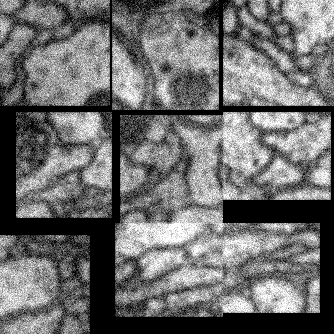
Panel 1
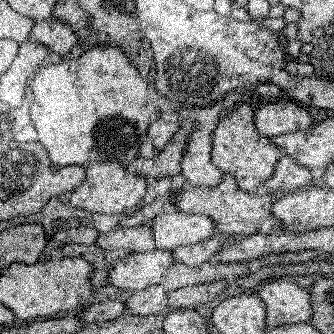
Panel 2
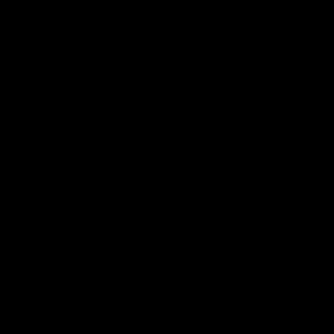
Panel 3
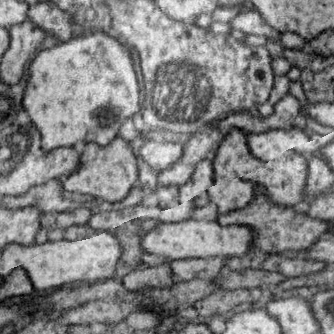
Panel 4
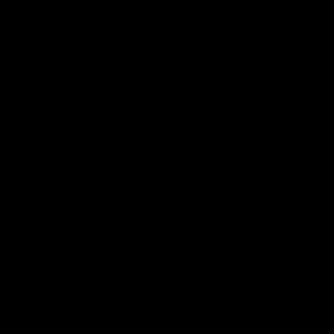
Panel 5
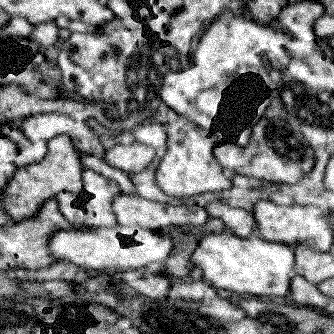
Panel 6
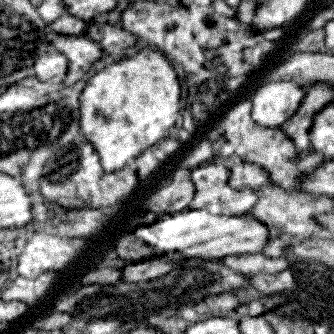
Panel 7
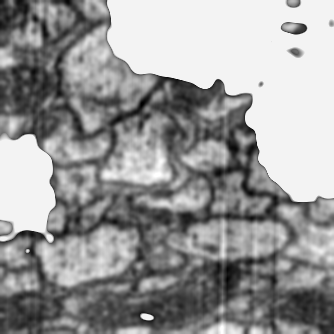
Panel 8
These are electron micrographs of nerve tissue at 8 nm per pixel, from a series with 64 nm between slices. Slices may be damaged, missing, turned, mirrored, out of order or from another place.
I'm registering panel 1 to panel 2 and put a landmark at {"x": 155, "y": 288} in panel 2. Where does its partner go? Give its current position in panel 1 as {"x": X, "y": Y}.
{"x": 156, "y": 253}

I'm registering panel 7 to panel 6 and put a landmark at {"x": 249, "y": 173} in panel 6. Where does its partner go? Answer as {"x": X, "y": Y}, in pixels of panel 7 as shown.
{"x": 100, "y": 205}

